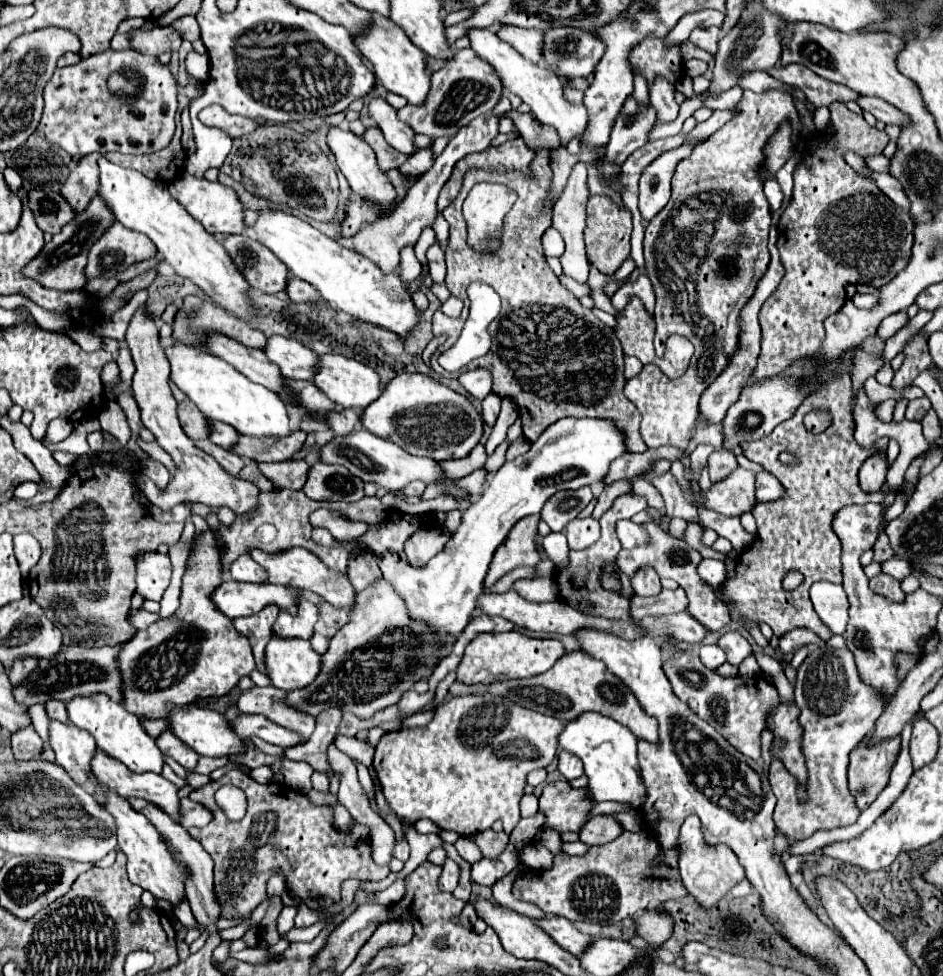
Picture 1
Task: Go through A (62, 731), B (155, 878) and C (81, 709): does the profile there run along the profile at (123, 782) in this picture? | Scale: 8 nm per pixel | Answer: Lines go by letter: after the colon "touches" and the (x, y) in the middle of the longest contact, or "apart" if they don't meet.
A: touches (91, 759)
B: touches (117, 792)
C: touches (126, 765)

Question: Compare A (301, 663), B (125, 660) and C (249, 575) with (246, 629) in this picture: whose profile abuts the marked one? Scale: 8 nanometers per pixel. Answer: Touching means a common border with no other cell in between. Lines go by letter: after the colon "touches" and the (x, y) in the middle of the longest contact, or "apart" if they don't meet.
A: touches (263, 654)
B: touches (248, 641)
C: apart

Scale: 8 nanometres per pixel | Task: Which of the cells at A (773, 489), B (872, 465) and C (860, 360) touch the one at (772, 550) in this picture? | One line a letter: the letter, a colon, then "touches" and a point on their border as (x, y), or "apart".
A: touches (780, 483)
B: touches (858, 472)
C: touches (851, 389)

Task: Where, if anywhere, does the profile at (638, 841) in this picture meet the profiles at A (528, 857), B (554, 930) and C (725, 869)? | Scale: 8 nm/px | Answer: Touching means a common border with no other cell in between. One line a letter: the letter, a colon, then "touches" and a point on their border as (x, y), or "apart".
A: touches (540, 869)
B: touches (562, 917)
C: touches (681, 881)

